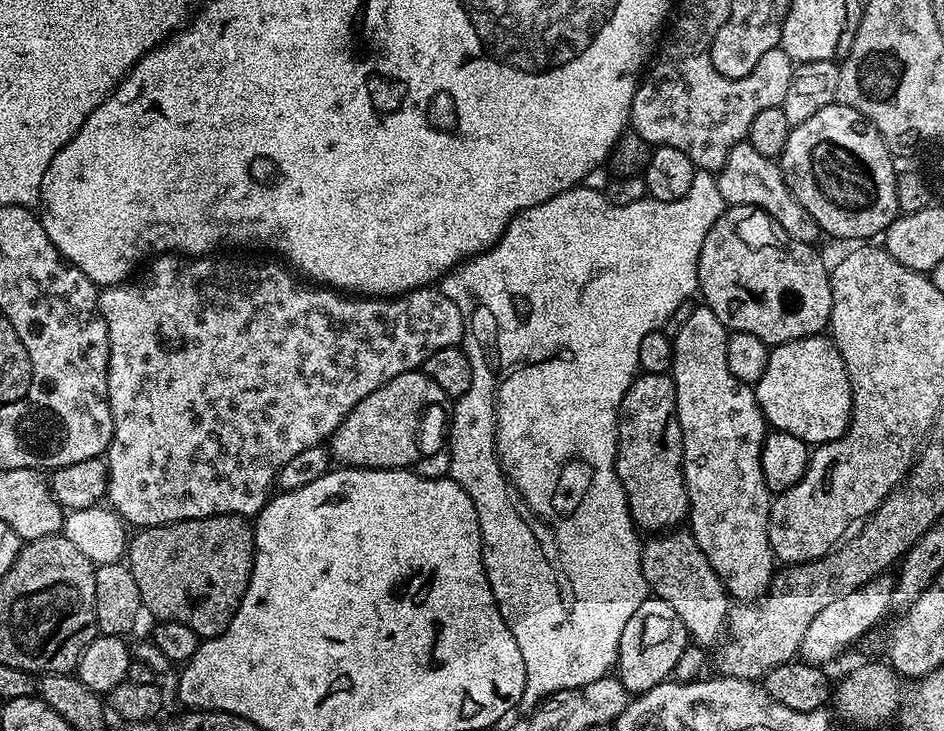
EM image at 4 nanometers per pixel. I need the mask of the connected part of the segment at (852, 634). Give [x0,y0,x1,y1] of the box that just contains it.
[798,575,895,666]

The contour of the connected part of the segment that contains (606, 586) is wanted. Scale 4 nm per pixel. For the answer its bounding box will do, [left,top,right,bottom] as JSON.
[438,170,726,710]

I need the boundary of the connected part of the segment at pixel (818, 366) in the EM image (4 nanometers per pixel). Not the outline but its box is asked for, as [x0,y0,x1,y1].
[754,335,852,446]

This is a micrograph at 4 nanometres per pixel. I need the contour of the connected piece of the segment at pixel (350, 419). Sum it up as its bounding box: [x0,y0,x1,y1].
[330,370,445,469]

